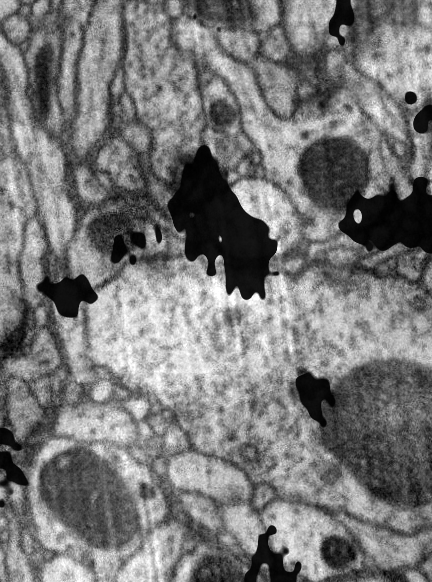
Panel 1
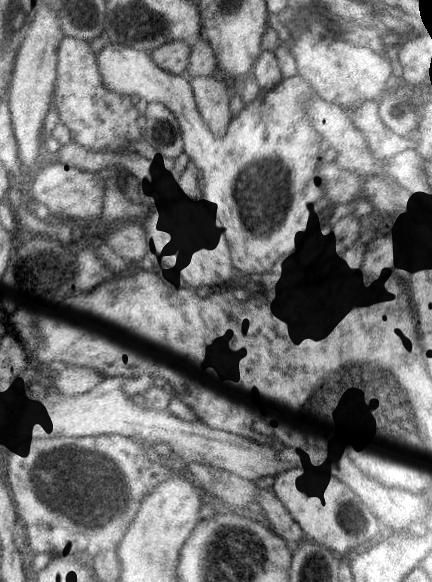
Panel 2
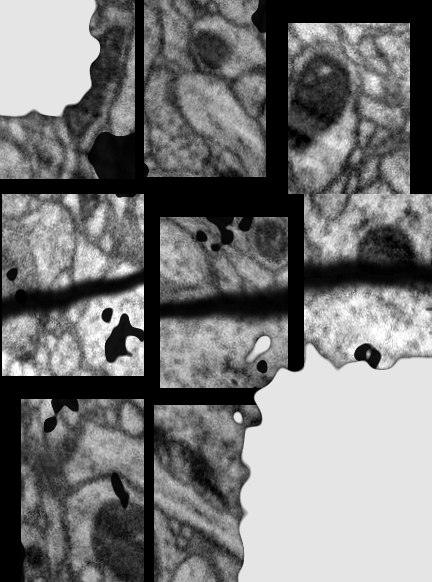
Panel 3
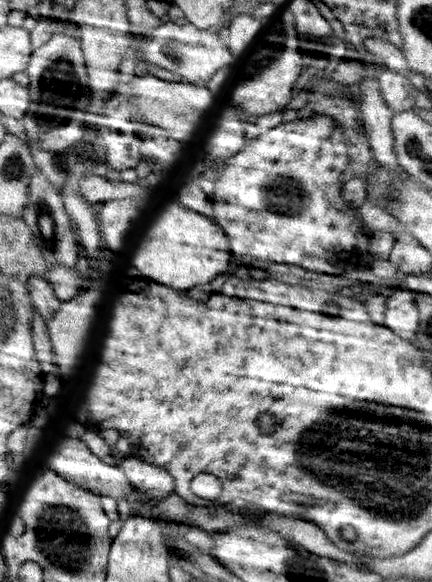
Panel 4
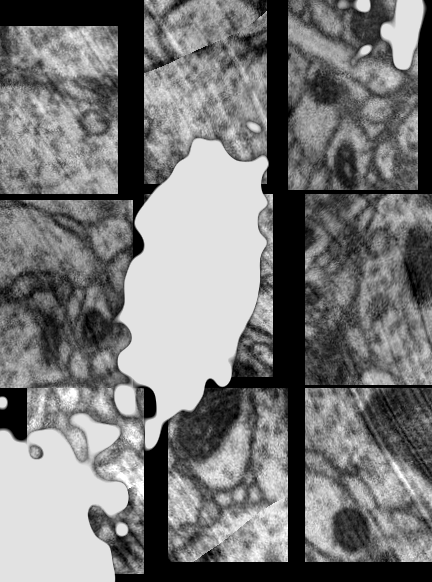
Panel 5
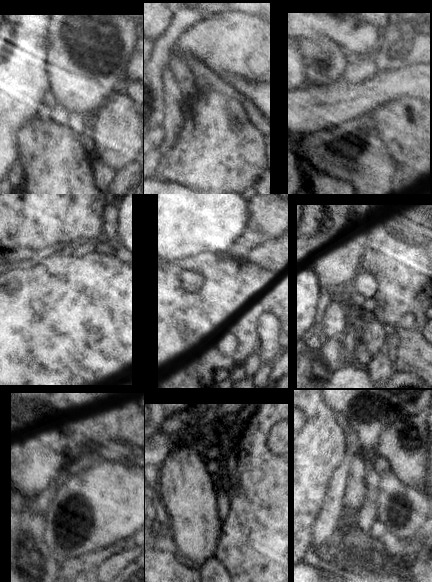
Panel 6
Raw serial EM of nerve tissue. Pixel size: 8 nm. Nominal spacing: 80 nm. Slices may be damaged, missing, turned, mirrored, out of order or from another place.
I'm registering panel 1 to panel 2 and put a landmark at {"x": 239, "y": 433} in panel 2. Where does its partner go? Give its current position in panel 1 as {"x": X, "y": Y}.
{"x": 229, "y": 459}

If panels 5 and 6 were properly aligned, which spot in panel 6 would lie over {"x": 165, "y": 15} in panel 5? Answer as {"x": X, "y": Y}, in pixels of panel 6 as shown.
{"x": 234, "y": 200}

